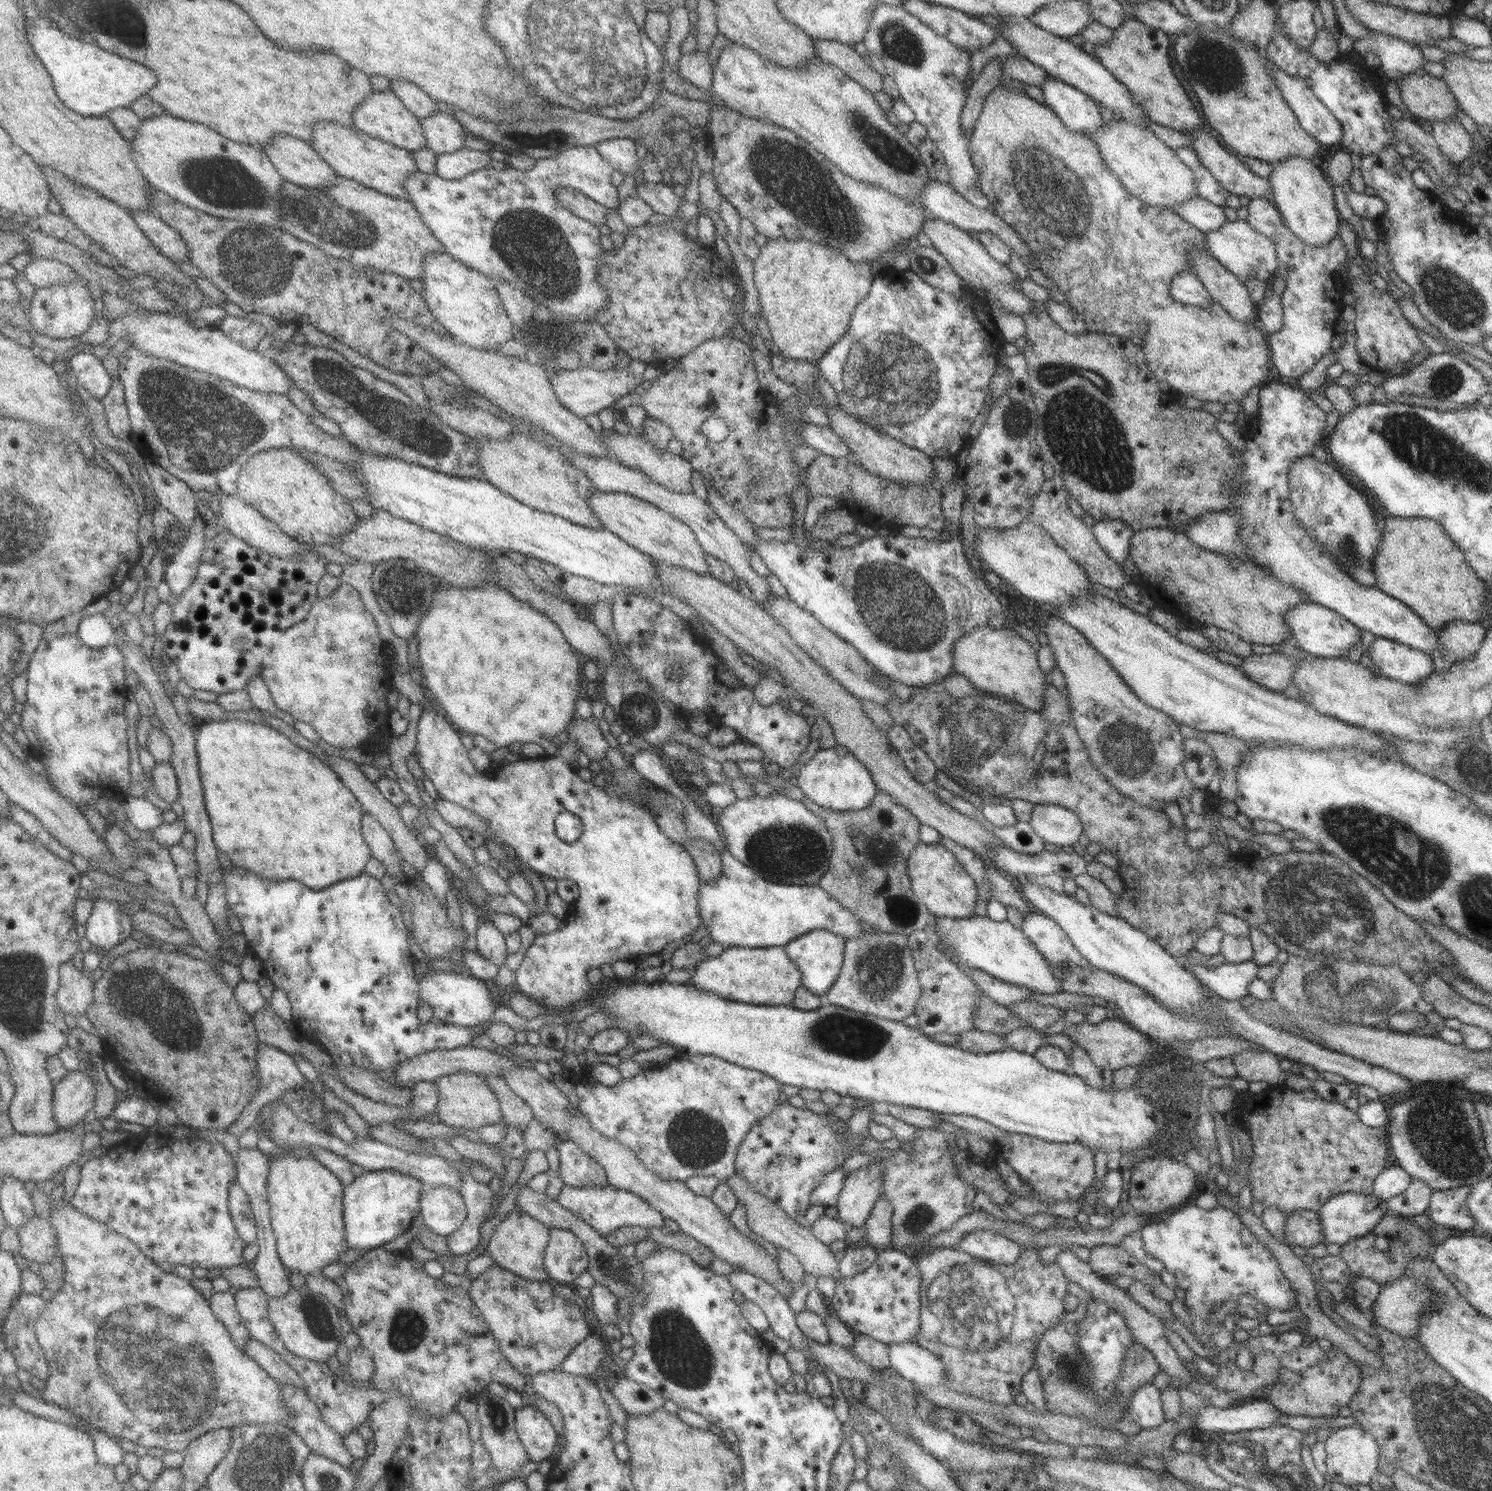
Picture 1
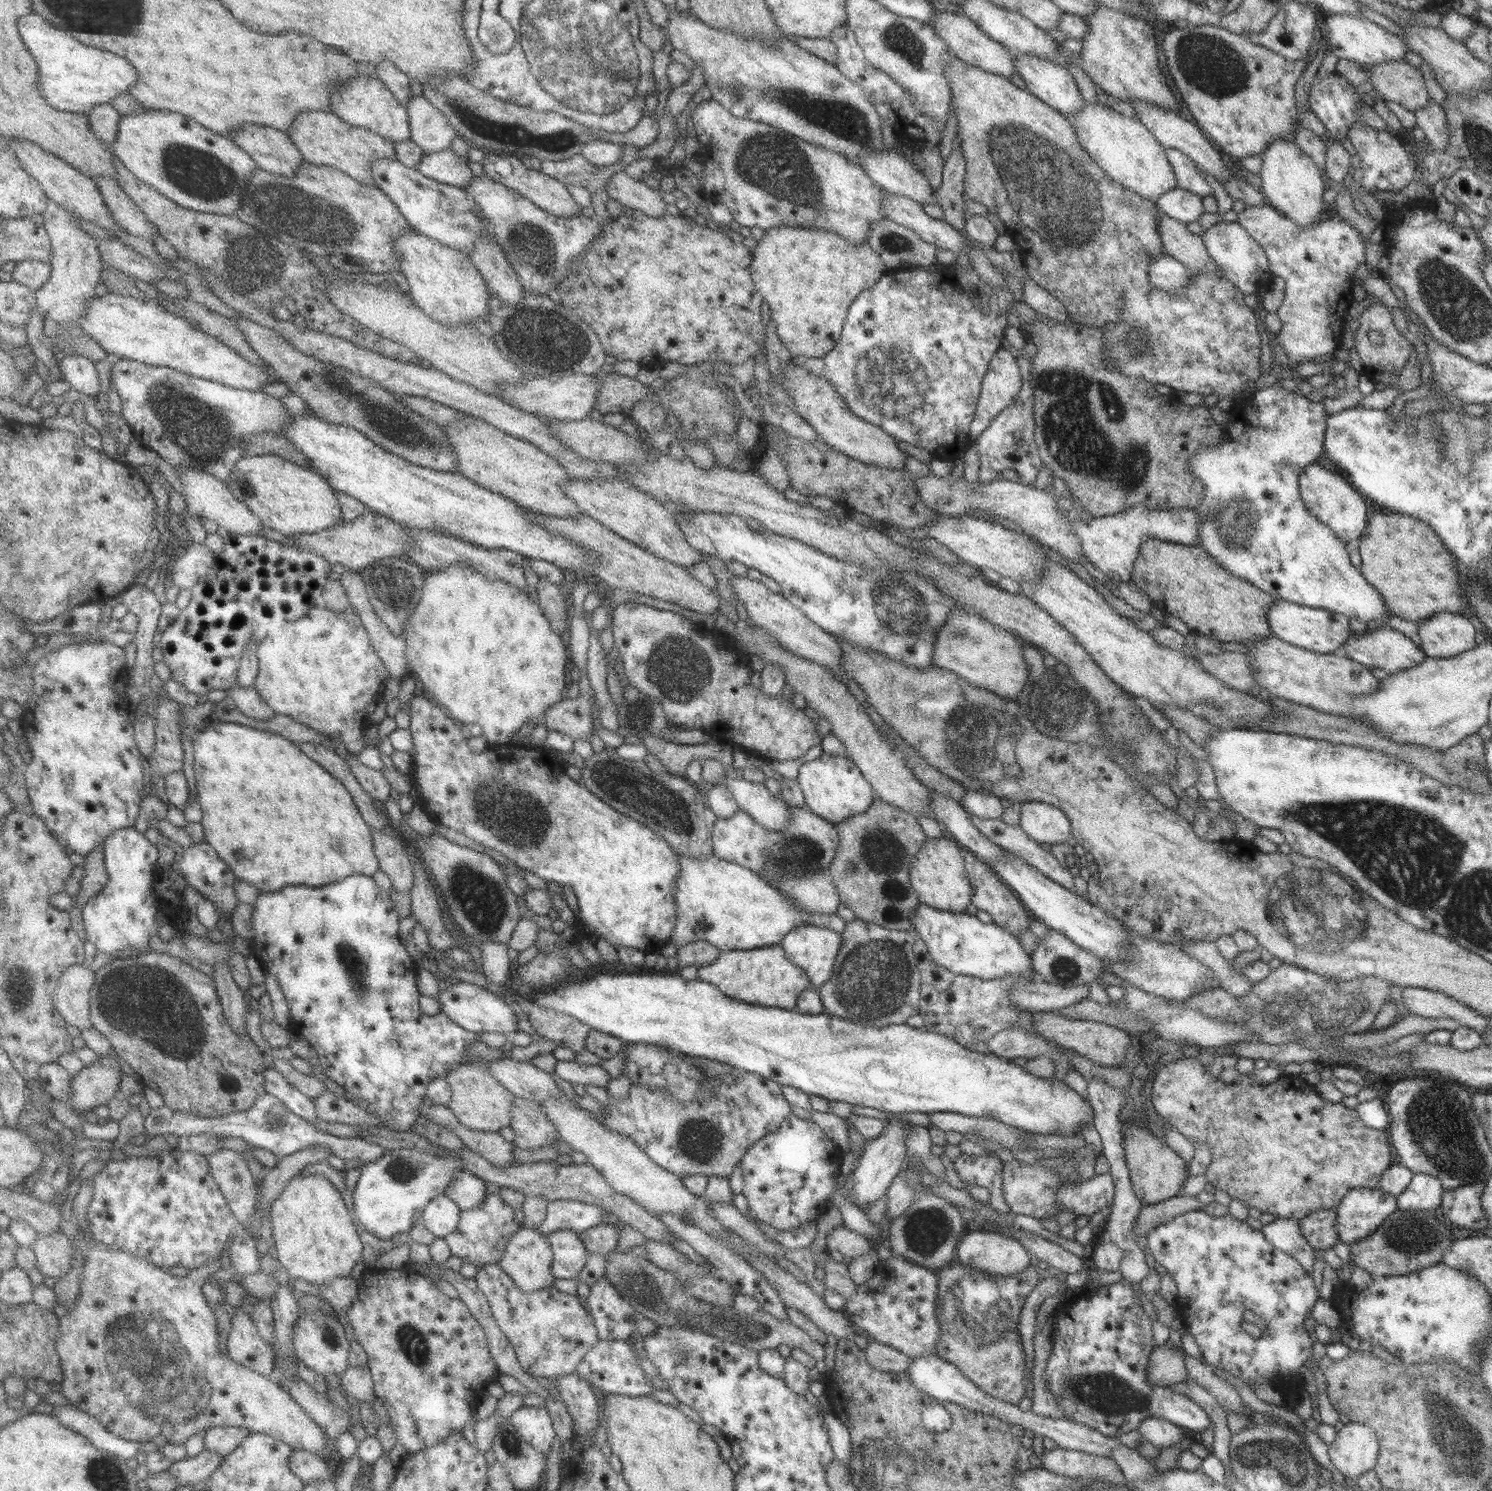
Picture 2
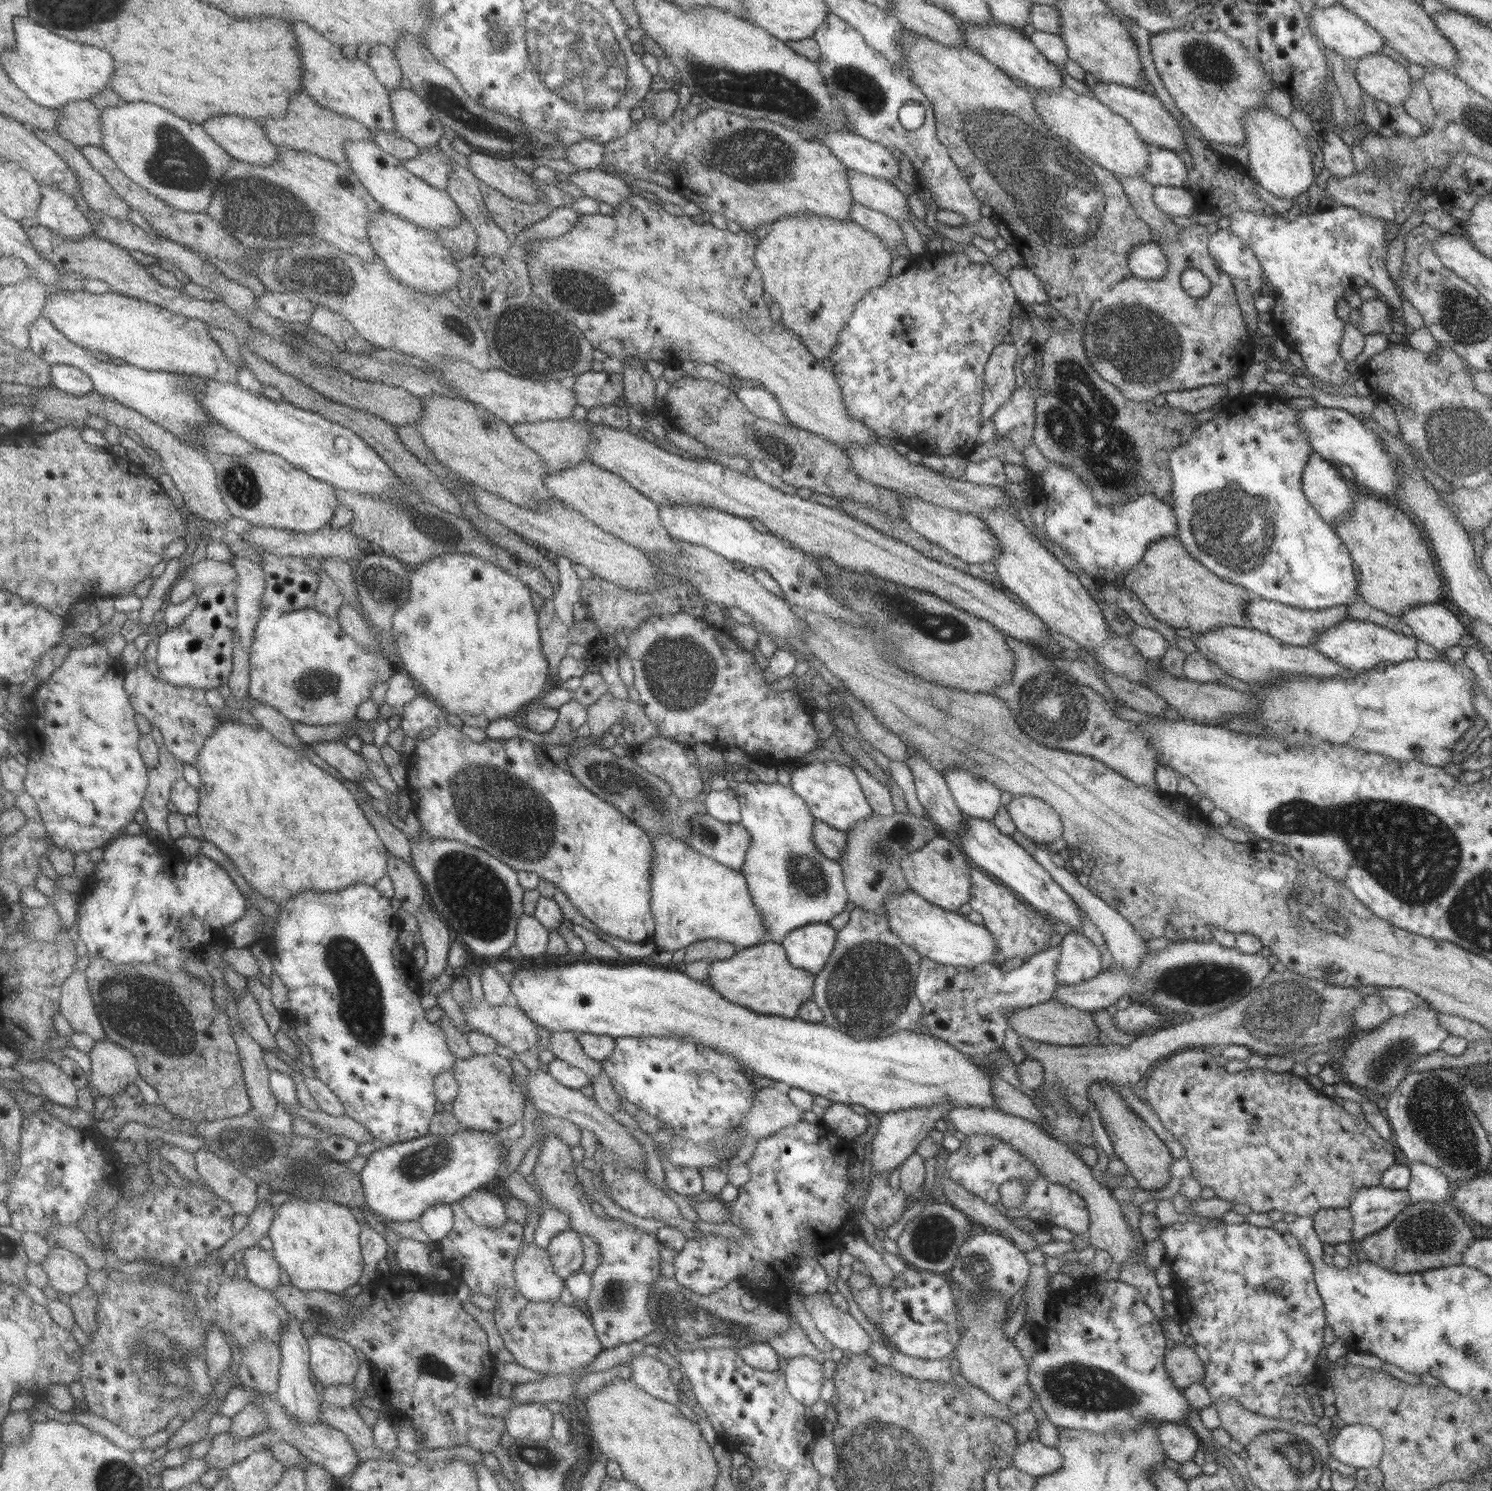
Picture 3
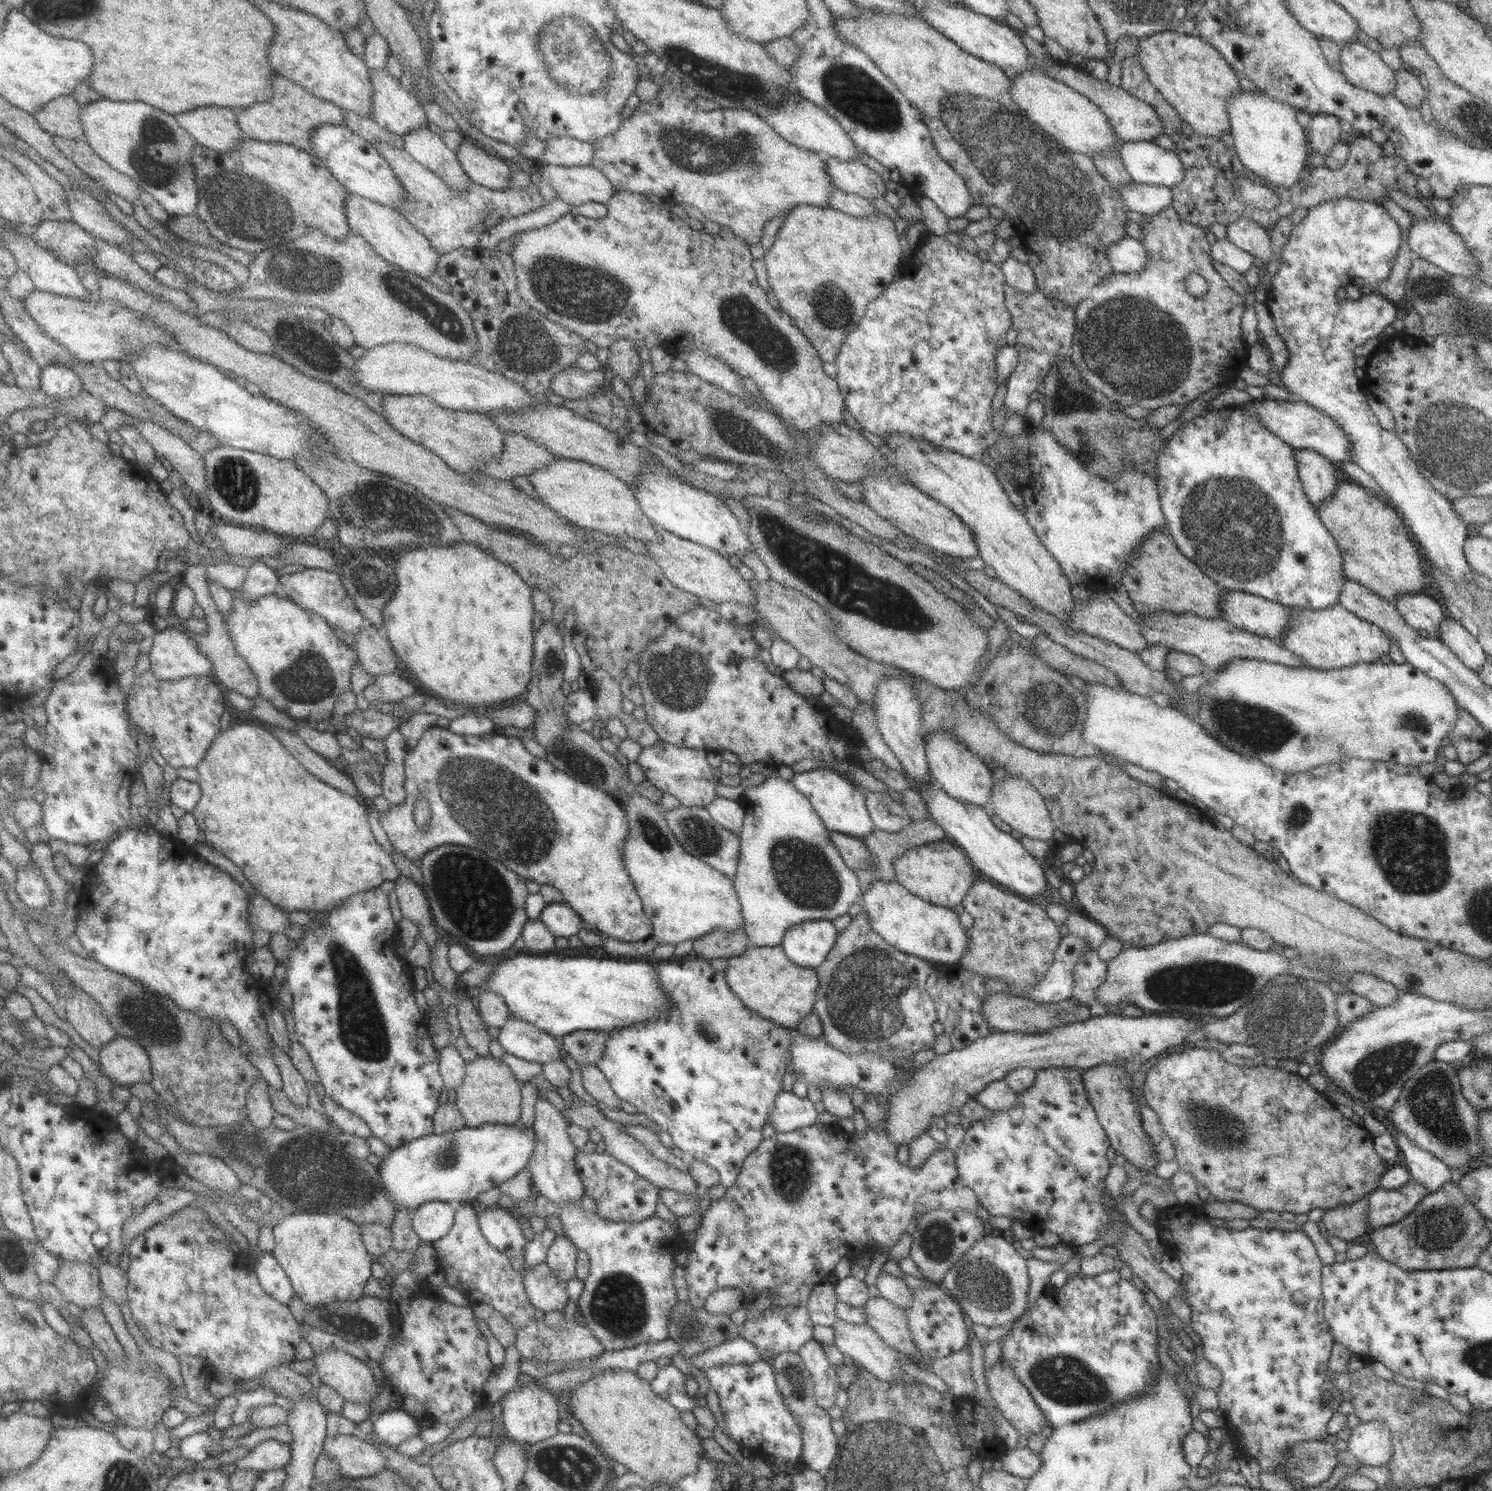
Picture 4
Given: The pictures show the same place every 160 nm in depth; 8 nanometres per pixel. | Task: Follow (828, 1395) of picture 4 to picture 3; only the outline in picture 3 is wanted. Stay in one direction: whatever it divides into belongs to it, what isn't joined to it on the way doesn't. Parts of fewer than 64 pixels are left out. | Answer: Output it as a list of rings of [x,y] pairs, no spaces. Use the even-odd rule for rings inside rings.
[[[808,1356],[788,1359],[784,1370],[789,1393],[796,1402],[811,1407],[820,1398],[824,1384],[823,1366]]]

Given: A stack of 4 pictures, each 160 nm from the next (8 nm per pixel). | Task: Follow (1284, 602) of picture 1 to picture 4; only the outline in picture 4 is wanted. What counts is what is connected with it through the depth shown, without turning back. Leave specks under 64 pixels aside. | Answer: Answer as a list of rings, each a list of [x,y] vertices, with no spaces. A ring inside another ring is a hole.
[[[1167,527],[1151,530],[1141,545],[1131,550],[1123,564],[1121,583],[1140,613],[1192,613],[1202,618],[1220,618],[1218,603],[1228,589],[1214,582],[1176,546]]]

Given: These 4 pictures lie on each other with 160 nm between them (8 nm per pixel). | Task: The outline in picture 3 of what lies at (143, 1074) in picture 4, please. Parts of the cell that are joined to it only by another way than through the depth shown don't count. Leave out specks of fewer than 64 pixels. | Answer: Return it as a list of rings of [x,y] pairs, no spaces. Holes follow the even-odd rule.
[[[112,1040],[99,1041],[97,1047],[90,1053],[92,1059],[92,1079],[94,1088],[100,1095],[112,1099],[114,1095],[126,1093],[130,1084],[137,1084],[141,1077],[141,1062],[129,1048]]]

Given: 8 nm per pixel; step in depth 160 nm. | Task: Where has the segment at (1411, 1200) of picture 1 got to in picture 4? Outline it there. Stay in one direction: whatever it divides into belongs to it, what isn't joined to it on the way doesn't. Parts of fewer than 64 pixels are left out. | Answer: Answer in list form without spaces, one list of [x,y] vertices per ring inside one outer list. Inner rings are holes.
[[[1402,1131],[1393,1132],[1399,1150],[1404,1154],[1406,1168],[1418,1185],[1424,1186],[1430,1194],[1438,1192],[1446,1182],[1451,1181],[1450,1167],[1430,1151],[1416,1146]]]

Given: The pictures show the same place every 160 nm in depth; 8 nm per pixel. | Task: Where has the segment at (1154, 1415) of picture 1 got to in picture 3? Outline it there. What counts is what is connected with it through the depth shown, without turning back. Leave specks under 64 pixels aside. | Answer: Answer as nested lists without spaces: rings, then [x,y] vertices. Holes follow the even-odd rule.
[[[1162,1422],[1159,1437],[1166,1449],[1166,1456],[1176,1463],[1192,1461],[1203,1442],[1189,1424]]]

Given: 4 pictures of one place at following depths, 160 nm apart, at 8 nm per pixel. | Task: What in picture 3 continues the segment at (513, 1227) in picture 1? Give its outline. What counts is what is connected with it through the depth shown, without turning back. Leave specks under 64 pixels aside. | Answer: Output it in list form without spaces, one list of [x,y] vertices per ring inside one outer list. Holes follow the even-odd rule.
[[[534,1242],[528,1245],[524,1244],[516,1263],[517,1288],[527,1299],[530,1299],[530,1302],[548,1302],[549,1300],[558,1300],[560,1298],[560,1292],[565,1287],[565,1279],[553,1269],[553,1260],[550,1259],[547,1249],[538,1247]]]

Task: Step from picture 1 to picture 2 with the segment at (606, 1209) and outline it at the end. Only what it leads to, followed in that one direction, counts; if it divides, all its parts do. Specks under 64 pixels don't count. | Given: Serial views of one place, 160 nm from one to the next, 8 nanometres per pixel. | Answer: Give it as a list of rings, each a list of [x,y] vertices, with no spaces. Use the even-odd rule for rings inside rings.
[[[556,1200],[547,1204],[546,1219],[537,1231],[546,1236],[551,1232],[570,1230],[584,1232],[598,1225],[606,1225],[611,1214],[590,1204],[576,1200]]]

